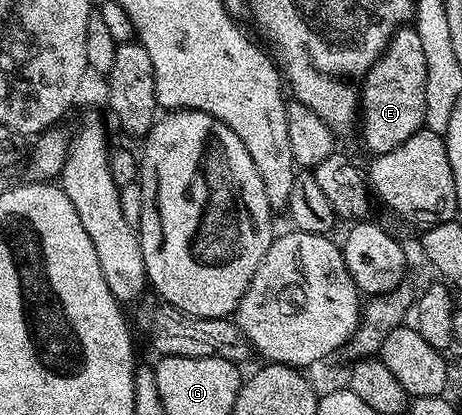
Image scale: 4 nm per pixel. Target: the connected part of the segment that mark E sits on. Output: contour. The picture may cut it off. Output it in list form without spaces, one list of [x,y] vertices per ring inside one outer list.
[[[415,28],[397,29],[383,55],[370,67],[360,87],[358,113],[358,130],[372,155],[402,147],[410,135],[425,128],[426,54],[422,51],[422,42],[418,40]]]

